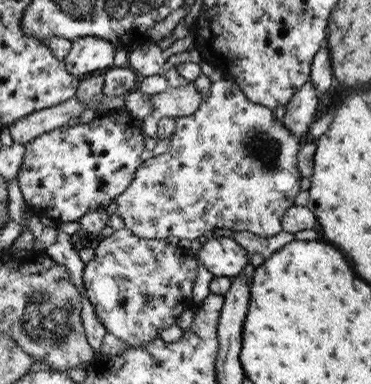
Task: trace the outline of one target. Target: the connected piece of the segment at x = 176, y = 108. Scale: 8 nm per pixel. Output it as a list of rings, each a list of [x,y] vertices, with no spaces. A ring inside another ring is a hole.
[[[187,82],[181,87],[170,86],[168,90],[150,97],[153,103],[153,115],[158,119],[163,117],[178,119],[192,115],[204,102],[194,82]]]

